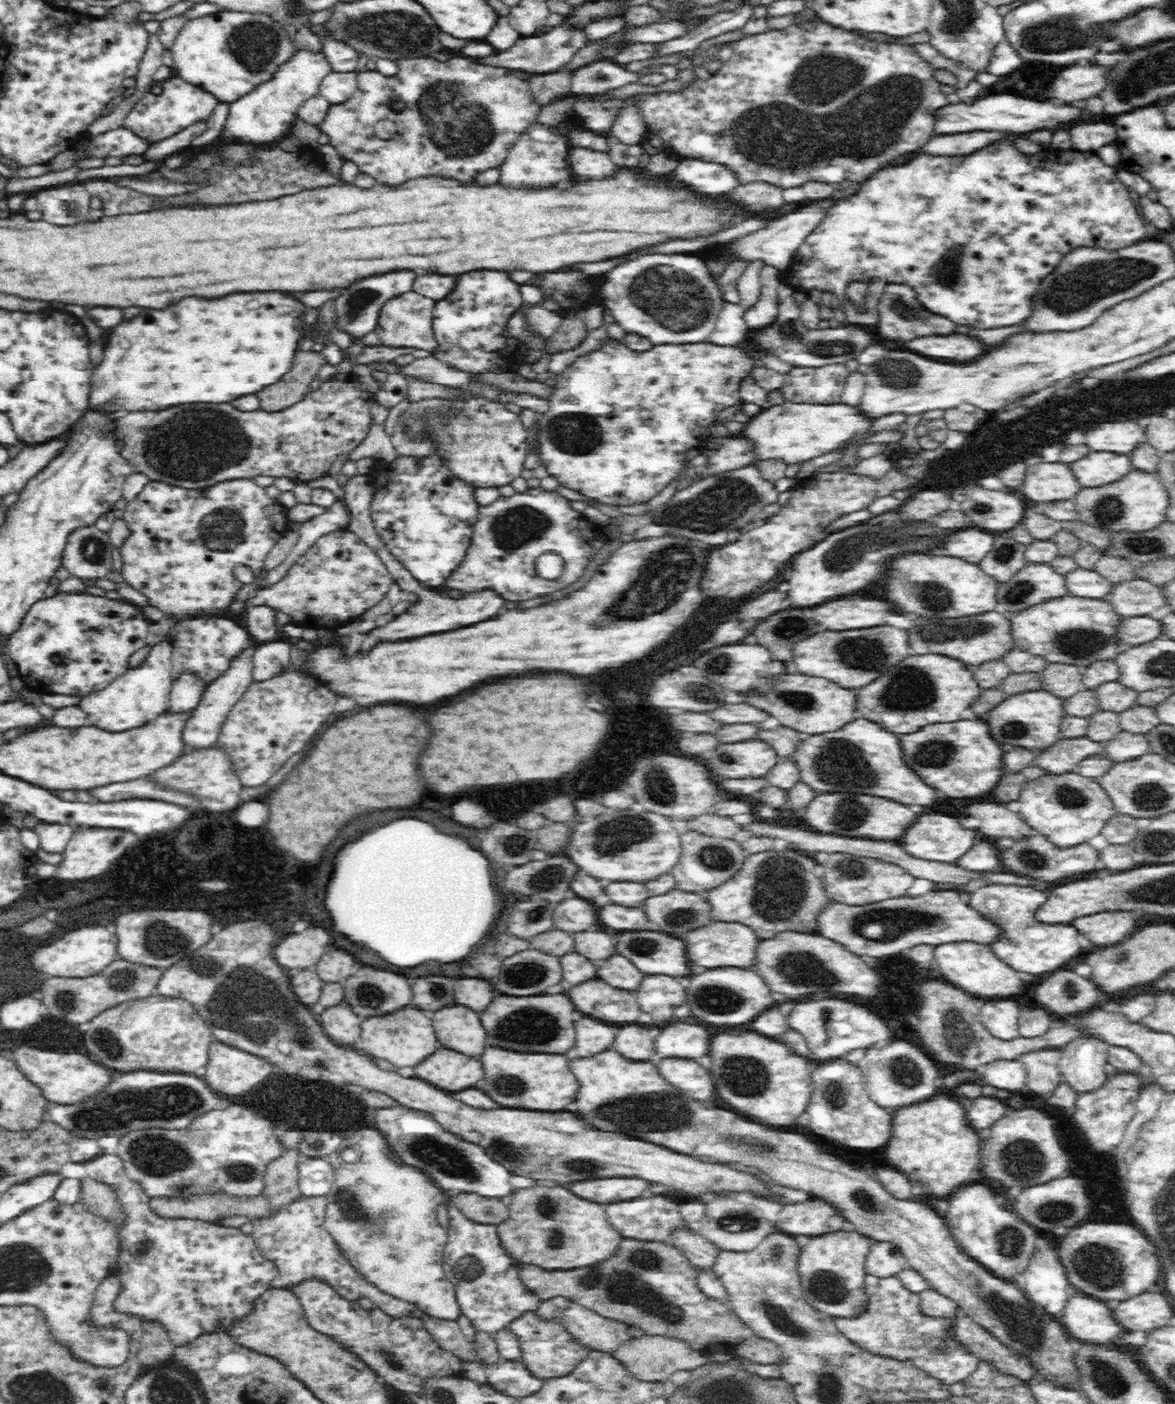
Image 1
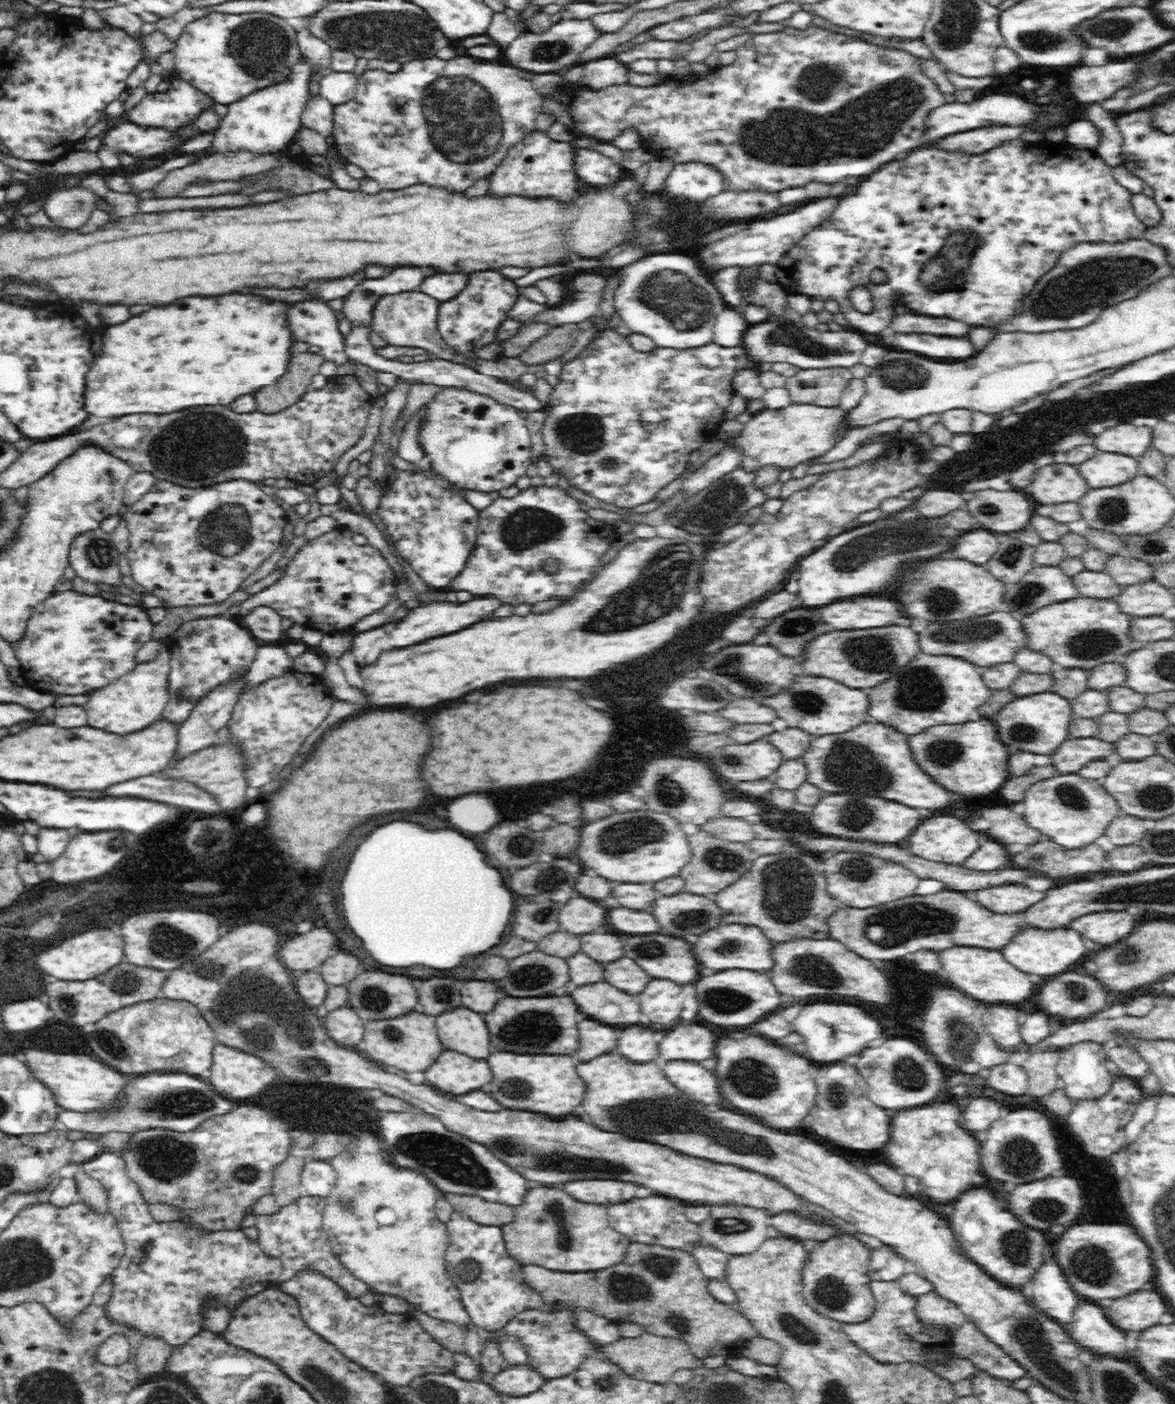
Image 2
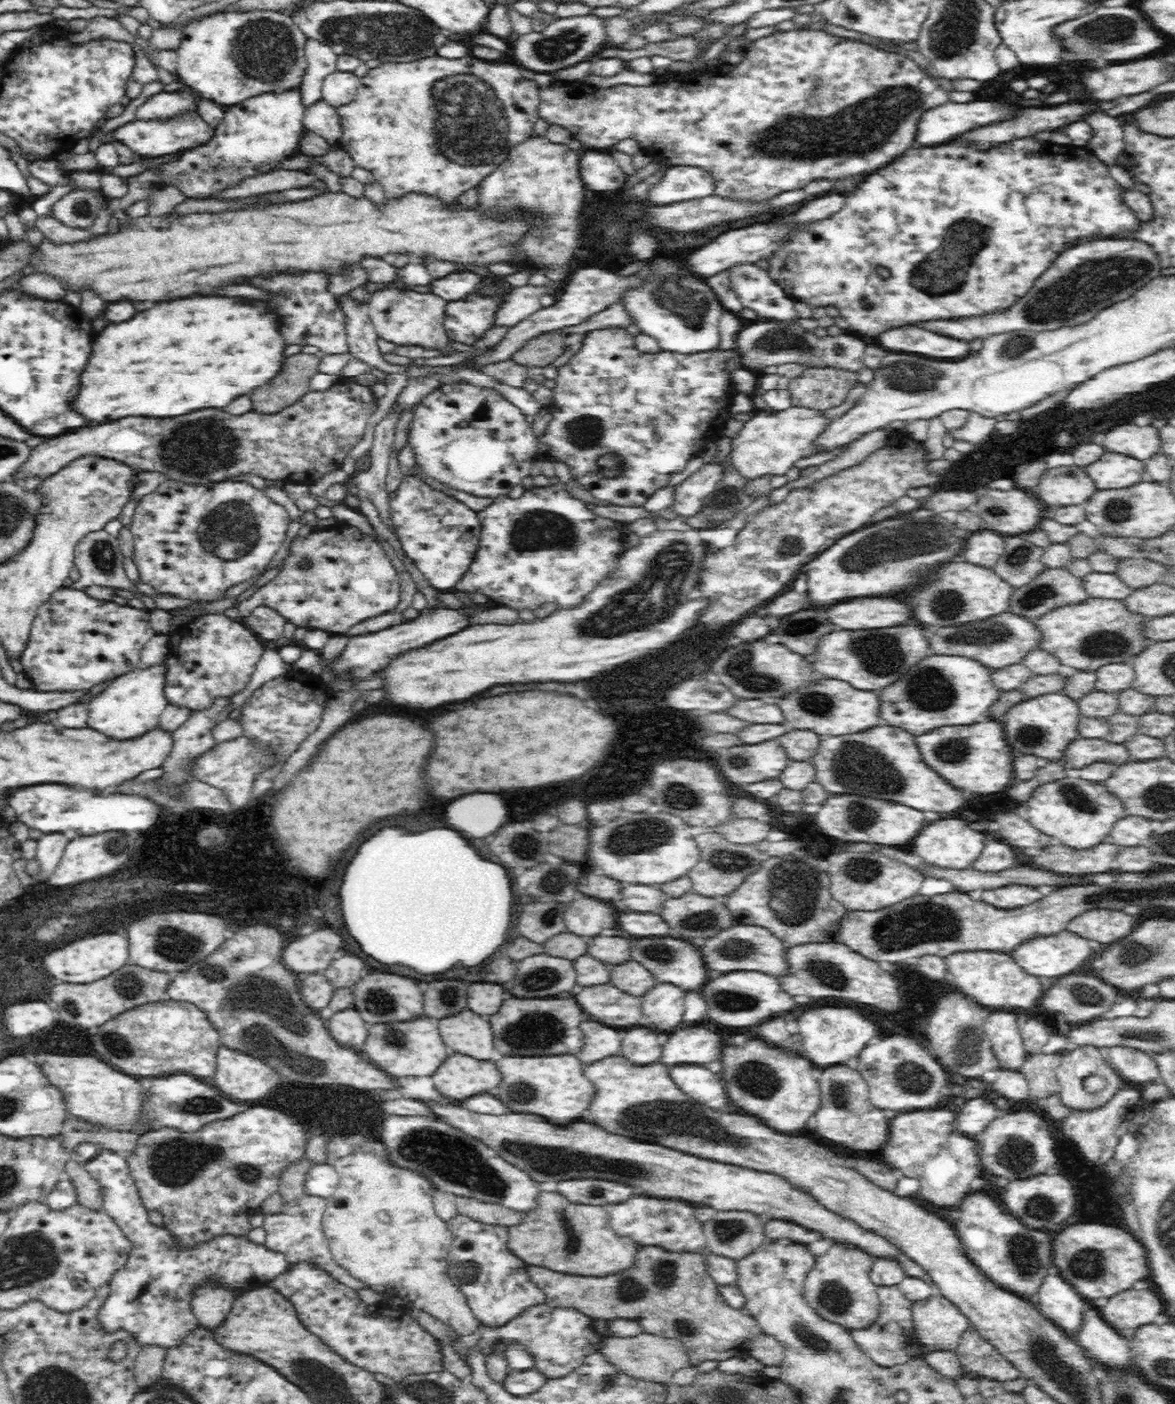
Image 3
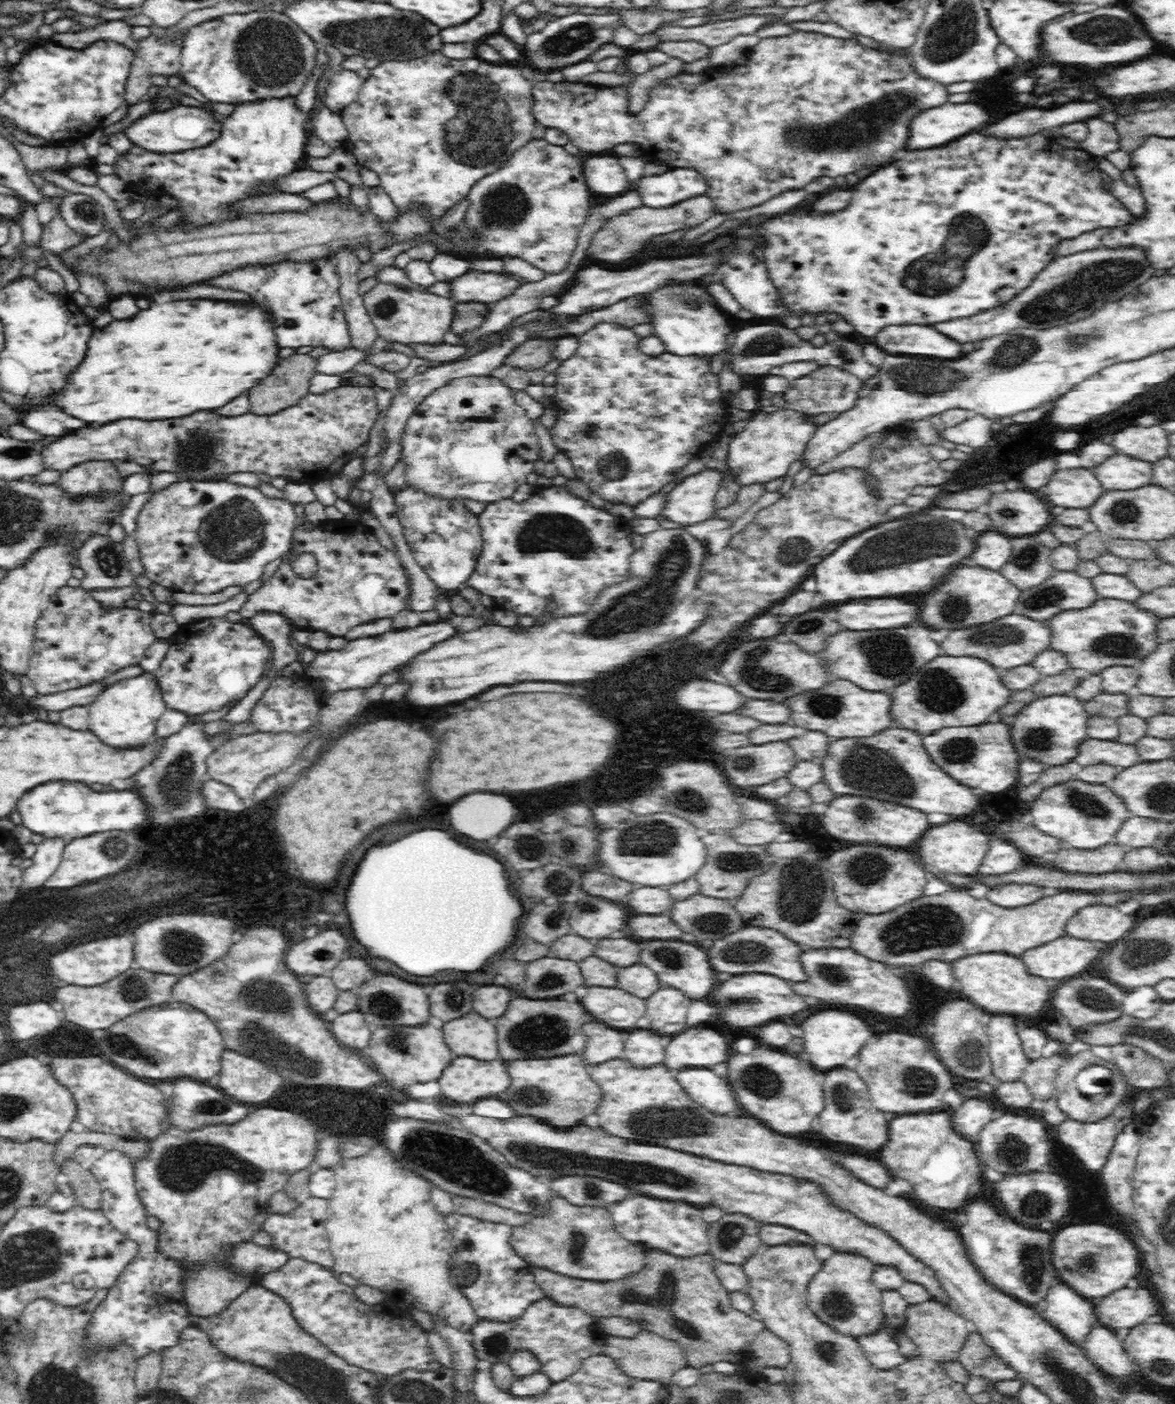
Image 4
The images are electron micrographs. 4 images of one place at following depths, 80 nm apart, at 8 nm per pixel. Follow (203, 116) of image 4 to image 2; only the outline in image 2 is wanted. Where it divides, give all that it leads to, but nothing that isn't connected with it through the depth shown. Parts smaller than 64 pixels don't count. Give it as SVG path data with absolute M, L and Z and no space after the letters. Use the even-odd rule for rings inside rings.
M128 120L127 123L108 129L103 140L118 150L124 150L144 160L152 155L171 153L174 146L190 142L198 136L202 136L202 132L194 128L194 124L186 124L178 130L166 130L166 128L146 128Z

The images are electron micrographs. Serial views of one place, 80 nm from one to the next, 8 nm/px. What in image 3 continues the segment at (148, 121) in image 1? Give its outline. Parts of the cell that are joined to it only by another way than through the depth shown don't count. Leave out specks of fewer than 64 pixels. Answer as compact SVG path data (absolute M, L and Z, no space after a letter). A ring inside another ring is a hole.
M187 85L182 86L176 91L166 92L162 91L154 96L150 96L137 108L136 120L162 120L162 118L168 118L168 116L174 116L178 112L184 112L184 110L194 110L194 94L184 90L188 88Z

